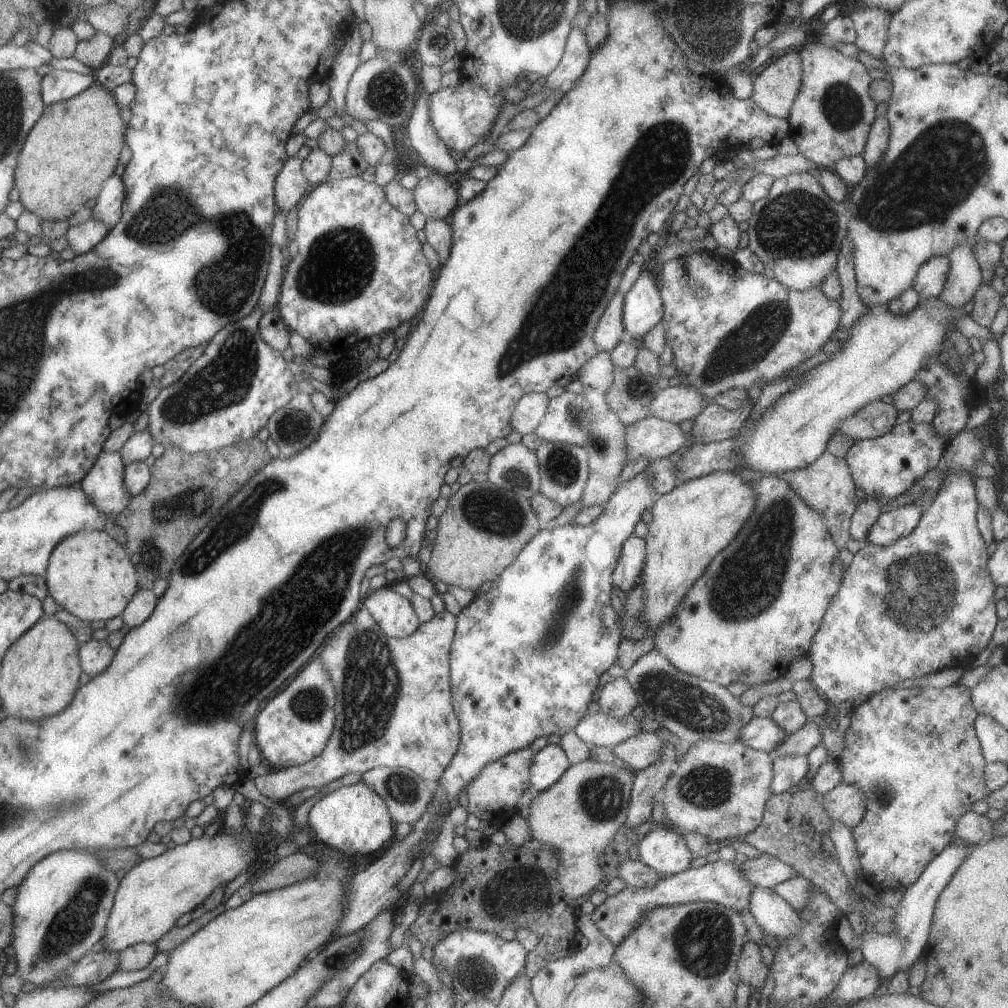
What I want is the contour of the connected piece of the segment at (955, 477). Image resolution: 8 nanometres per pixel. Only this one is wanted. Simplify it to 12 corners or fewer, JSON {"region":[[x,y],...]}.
{"region":[[974,475],[864,544],[808,654],[829,703],[960,665],[1000,618]]}

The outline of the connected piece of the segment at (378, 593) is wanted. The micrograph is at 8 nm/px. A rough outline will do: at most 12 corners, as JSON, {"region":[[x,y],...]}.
{"region":[[390,586],[369,591],[363,606],[389,637],[422,624],[411,601]]}

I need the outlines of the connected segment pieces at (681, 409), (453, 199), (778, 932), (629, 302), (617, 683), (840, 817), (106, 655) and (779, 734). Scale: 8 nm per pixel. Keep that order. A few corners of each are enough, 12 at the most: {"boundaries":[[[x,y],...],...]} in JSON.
{"boundaries":[[[694,387],[661,389],[649,407],[655,417],[680,424],[706,401]],[[432,170],[413,193],[428,219],[461,203],[455,179]],[[754,887],[751,914],[777,940],[799,935],[802,917],[774,889]],[[647,270],[625,294],[625,336],[643,340],[663,319],[657,280]],[[625,676],[598,696],[601,711],[628,716],[639,704]],[[844,782],[823,795],[832,821],[853,829],[866,796]],[[107,639],[79,646],[81,669],[91,677],[104,672],[115,650]],[[752,717],[737,732],[744,746],[769,753],[785,739],[771,717]]]}

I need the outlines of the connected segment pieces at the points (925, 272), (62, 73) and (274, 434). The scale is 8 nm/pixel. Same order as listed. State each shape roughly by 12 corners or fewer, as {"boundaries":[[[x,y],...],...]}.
{"boundaries":[[[947,255],[920,266],[913,282],[920,298],[939,297],[946,284]],[[52,69],[41,80],[43,103],[68,100],[92,75]],[[298,393],[269,418],[280,456],[318,437],[326,418]]]}

